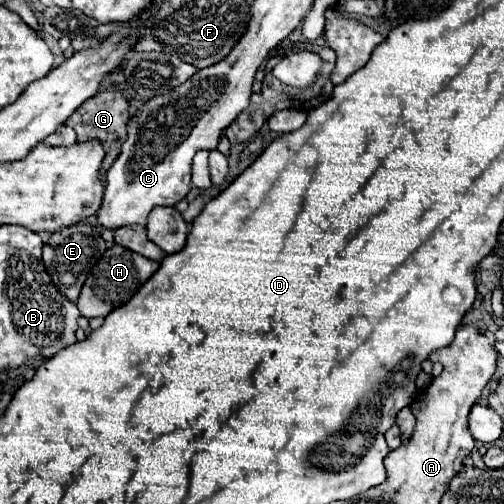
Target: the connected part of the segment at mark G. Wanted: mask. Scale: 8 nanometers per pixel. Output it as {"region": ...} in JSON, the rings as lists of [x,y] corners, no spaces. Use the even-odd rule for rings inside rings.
{"region":[[[106,90],[106,92],[98,92],[96,96],[88,98],[68,120],[66,120],[66,126],[74,128],[74,132],[78,134],[78,142],[88,142],[88,140],[96,140],[104,146],[104,162],[102,162],[102,168],[100,168],[100,178],[104,180],[106,178],[106,172],[110,170],[112,162],[118,158],[120,154],[120,146],[124,144],[126,140],[126,124],[130,120],[130,114],[128,114],[128,98],[118,92],[118,90]]]}

